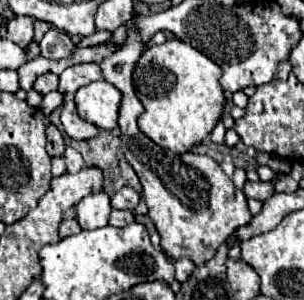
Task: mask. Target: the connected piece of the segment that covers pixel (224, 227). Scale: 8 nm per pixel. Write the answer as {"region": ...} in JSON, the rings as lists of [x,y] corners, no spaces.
{"region":[[[131,31],[131,37],[129,37],[129,43],[121,49],[121,51],[115,51],[113,55],[105,57],[99,67],[101,67],[101,73],[103,73],[103,79],[111,85],[115,85],[121,93],[123,93],[123,99],[121,99],[121,107],[119,107],[119,131],[121,131],[121,149],[123,149],[123,155],[125,159],[133,165],[135,173],[139,175],[141,179],[141,185],[143,185],[143,201],[147,203],[149,207],[149,217],[153,219],[159,235],[161,235],[161,247],[163,251],[171,257],[171,259],[179,259],[179,257],[189,257],[195,265],[203,265],[207,263],[215,251],[219,249],[219,245],[235,233],[235,229],[247,225],[247,221],[251,221],[251,213],[249,213],[249,207],[247,207],[247,197],[243,195],[241,189],[237,189],[233,185],[233,181],[221,171],[219,163],[215,159],[211,159],[209,155],[193,155],[193,153],[181,153],[181,155],[173,155],[171,151],[165,151],[161,149],[159,145],[155,145],[147,135],[143,135],[137,127],[137,119],[139,115],[143,113],[143,105],[139,103],[135,91],[133,91],[133,81],[131,81],[131,75],[133,75],[133,67],[137,63],[137,59],[141,57],[143,53],[143,45],[137,37],[135,31]]]}

